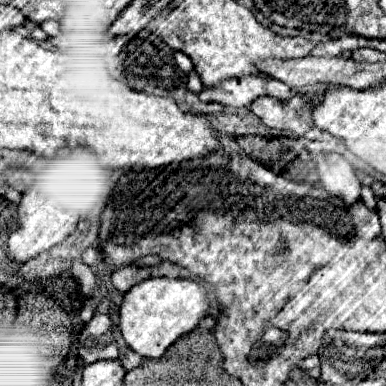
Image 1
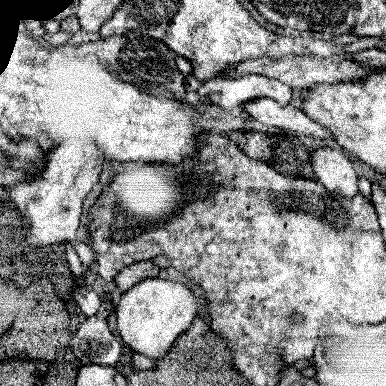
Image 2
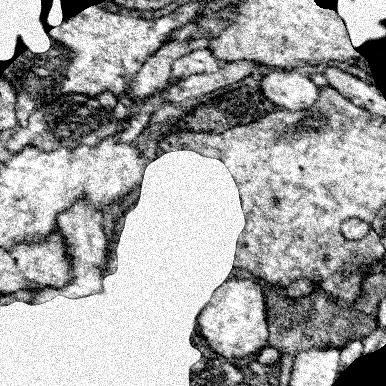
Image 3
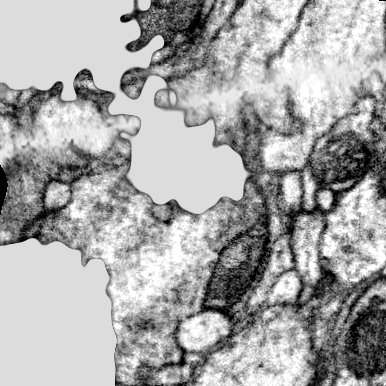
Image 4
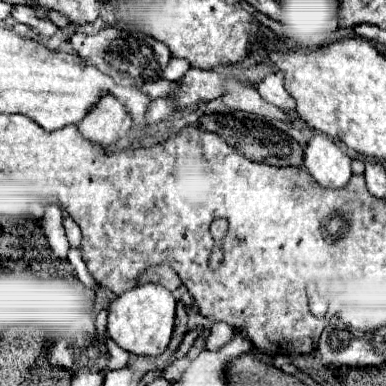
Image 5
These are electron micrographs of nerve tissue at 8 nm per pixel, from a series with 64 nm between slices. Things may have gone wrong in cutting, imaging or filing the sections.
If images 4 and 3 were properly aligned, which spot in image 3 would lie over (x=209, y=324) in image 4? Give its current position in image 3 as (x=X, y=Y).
(x=277, y=90)

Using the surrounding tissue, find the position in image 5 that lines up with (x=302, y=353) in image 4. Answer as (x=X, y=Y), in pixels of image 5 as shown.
(x=334, y=64)

